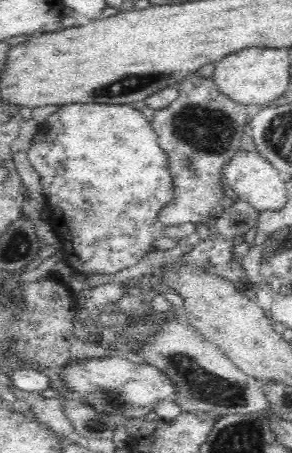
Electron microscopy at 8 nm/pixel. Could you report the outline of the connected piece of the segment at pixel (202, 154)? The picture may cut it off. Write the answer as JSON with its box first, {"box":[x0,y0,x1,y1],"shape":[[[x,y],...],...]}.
{"box":[150,75,249,226],"shape":[[[189,75],[178,83],[177,99],[163,109],[156,110],[150,124],[157,132],[159,145],[171,159],[177,199],[159,220],[165,226],[205,223],[213,208],[222,200],[220,177],[223,166],[239,152],[249,116],[243,104],[229,99],[218,90],[212,77]]]}

